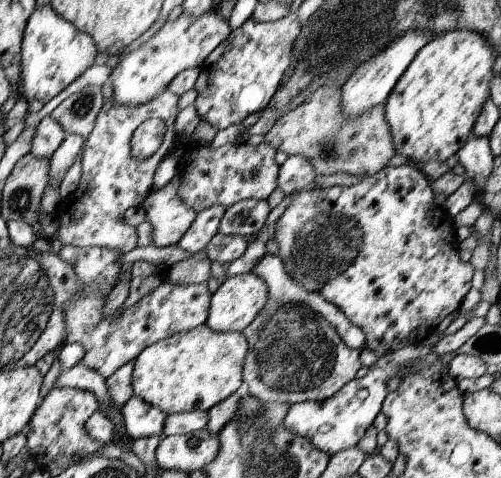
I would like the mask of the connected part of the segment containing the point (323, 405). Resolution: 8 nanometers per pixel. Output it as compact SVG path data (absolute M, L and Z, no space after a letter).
M372 364L366 375L350 381L330 399L324 401L302 401L292 404L284 416L284 428L294 435L309 439L318 449L330 456L356 447L358 441L366 435L370 427L374 427L374 419L382 409L382 403L388 395L388 381L393 377L402 377L406 367L398 365Z

